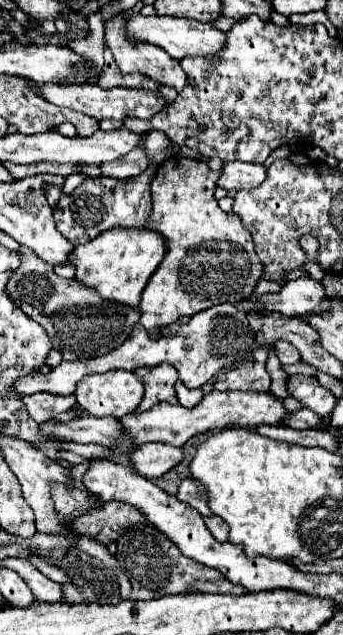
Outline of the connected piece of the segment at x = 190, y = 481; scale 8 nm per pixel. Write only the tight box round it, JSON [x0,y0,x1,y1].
[178,478,212,516]

